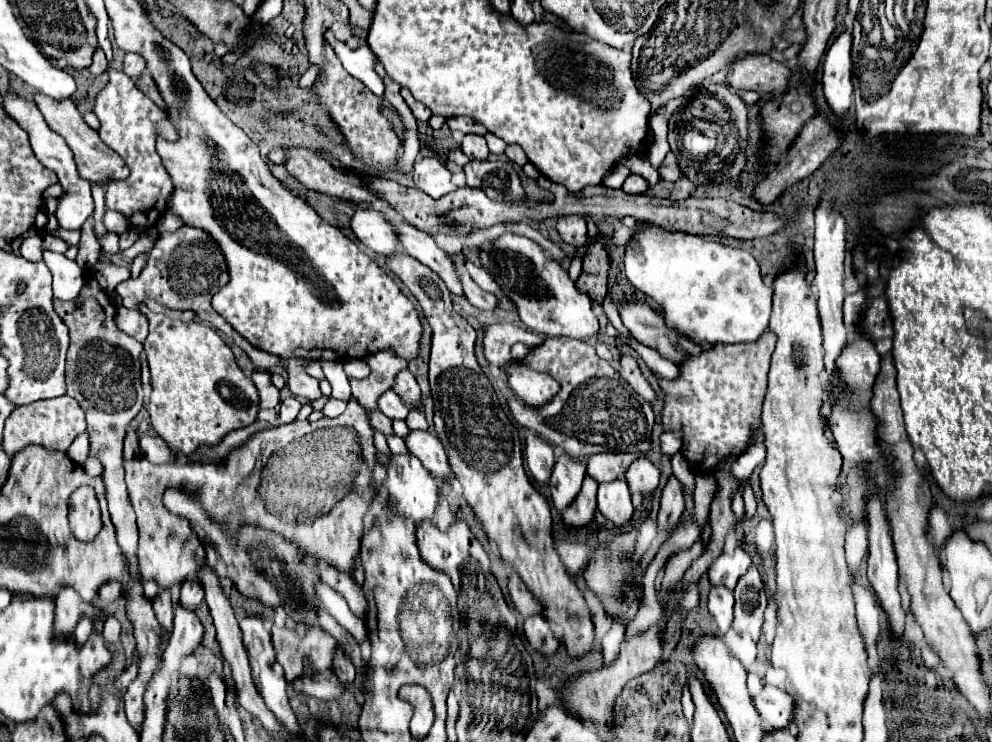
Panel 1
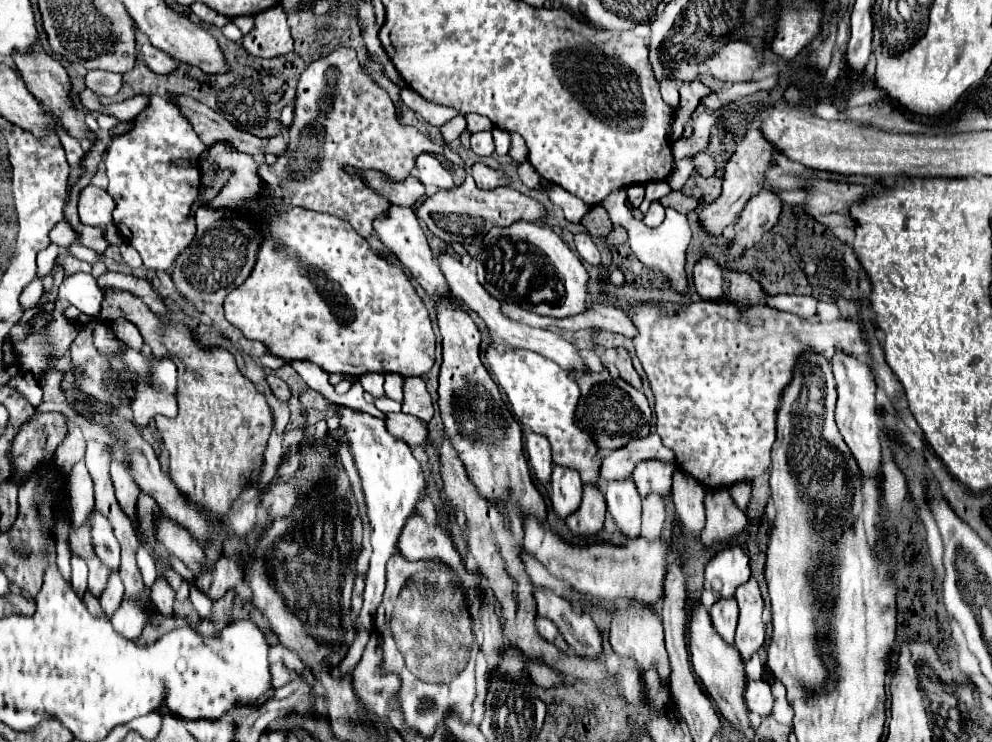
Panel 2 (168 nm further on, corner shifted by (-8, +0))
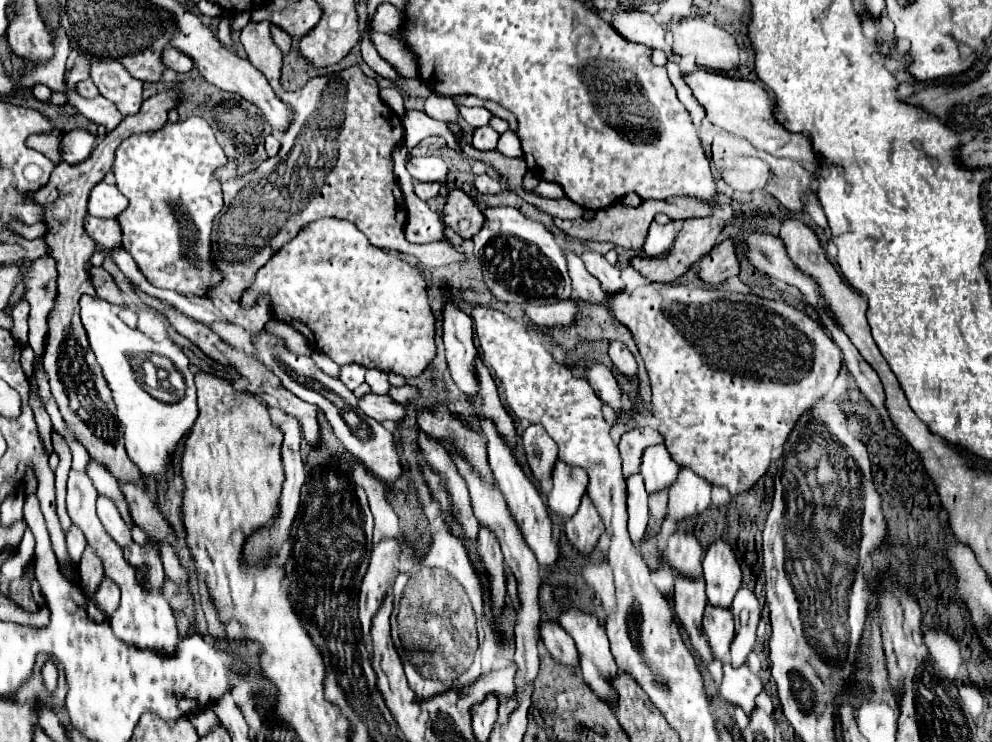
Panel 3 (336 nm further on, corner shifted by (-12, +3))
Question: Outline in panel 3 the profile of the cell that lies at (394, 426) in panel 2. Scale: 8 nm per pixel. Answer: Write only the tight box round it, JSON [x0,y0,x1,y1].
[359,394,405,422]

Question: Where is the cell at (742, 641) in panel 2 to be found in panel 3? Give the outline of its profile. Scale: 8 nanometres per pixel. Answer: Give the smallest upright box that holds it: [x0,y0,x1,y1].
[731,586,761,668]

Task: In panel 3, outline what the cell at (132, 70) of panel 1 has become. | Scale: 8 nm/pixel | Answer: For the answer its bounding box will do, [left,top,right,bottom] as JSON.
[163,46,193,72]

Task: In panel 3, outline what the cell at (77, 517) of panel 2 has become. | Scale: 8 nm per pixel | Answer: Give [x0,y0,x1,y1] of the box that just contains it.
[65,528,87,564]

